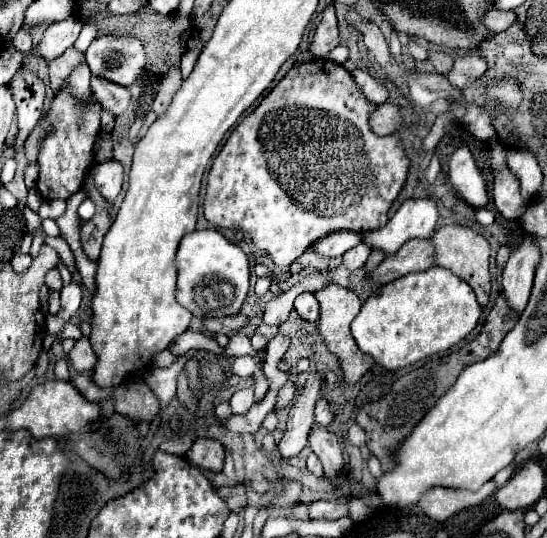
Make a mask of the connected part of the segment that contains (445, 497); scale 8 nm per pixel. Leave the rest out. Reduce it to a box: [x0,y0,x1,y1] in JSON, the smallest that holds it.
[417,481,497,521]

